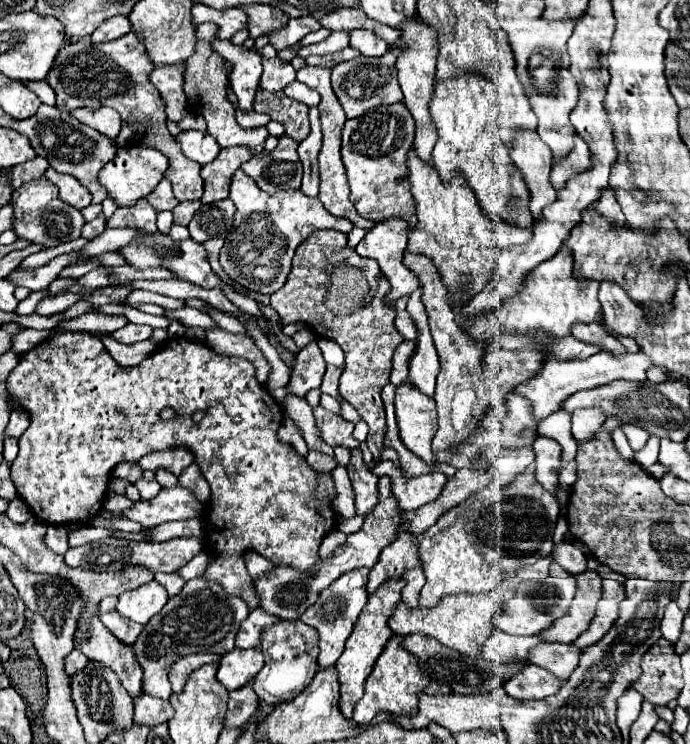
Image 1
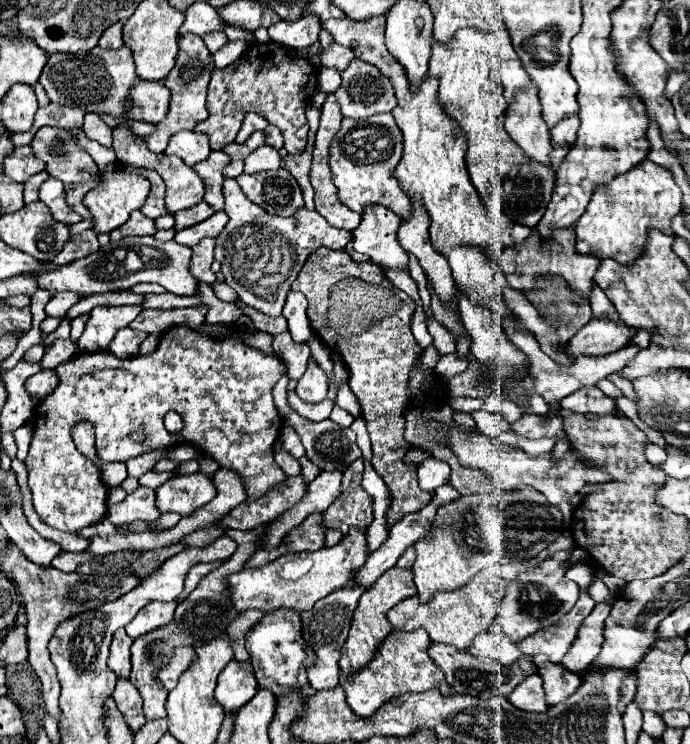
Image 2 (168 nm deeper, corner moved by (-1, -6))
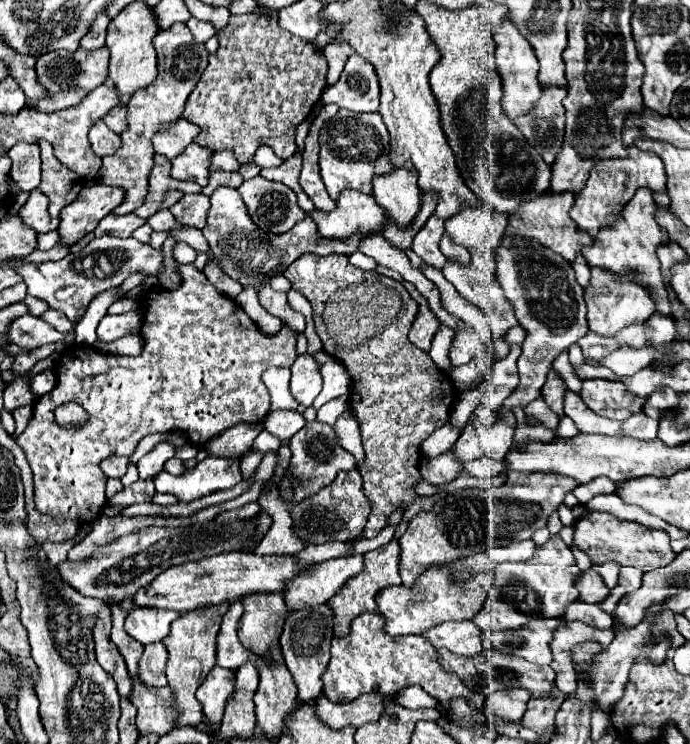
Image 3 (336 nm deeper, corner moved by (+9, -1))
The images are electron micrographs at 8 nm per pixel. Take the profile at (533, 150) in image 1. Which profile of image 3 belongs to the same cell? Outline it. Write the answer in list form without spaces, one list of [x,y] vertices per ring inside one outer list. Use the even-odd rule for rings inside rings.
[[[506,17],[504,23],[494,31],[496,39],[496,63],[498,63],[498,73],[502,77],[502,109],[506,111],[506,117],[510,121],[528,115],[534,107],[536,101],[542,97],[542,89],[538,83],[538,59],[530,47],[530,43],[518,33],[514,23]]]

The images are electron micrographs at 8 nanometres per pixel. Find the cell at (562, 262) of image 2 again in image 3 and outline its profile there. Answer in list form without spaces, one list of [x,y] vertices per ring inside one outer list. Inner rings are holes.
[[[562,193],[562,195],[544,195],[542,199],[534,199],[528,205],[520,207],[516,213],[510,215],[508,227],[504,235],[510,237],[522,237],[530,241],[538,241],[544,247],[552,249],[554,253],[562,255],[568,263],[574,261],[574,257],[584,249],[590,247],[592,239],[586,233],[580,233],[576,223],[570,219],[570,209],[574,205],[574,195],[572,193]]]

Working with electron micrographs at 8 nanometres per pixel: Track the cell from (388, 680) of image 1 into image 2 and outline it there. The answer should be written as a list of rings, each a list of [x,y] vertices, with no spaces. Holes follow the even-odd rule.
[[[392,630],[390,636],[386,636],[376,652],[374,658],[358,672],[354,674],[340,674],[340,686],[346,692],[346,702],[348,706],[362,718],[372,716],[384,702],[406,694],[406,692],[422,692],[422,690],[432,690],[438,688],[446,692],[446,696],[456,694],[452,686],[448,686],[444,672],[436,668],[434,660],[428,656],[432,640],[426,630],[412,630],[412,632],[402,632],[402,630]]]

